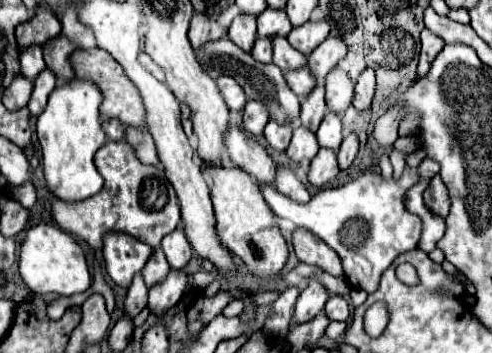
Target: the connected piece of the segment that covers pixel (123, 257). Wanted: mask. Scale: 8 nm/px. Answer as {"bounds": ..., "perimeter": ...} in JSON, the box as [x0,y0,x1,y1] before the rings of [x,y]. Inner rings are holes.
{"bounds":[104,233,152,287],"perimeter":[[[108,233],[104,237],[104,261],[112,281],[130,287],[132,277],[142,271],[152,255],[152,247],[126,233]]]}

